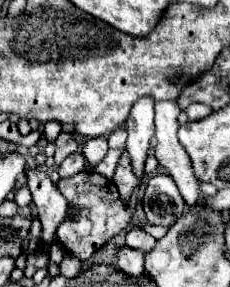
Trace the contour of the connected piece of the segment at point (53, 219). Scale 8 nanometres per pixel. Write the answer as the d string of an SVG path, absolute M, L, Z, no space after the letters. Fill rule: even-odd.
M28 170L28 188L32 192L32 200L38 208L38 220L42 224L40 248L48 248L56 240L56 228L66 218L68 202L60 194L60 190L52 184L50 176L38 170Z

